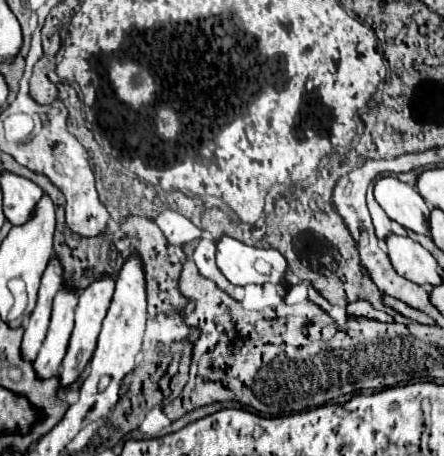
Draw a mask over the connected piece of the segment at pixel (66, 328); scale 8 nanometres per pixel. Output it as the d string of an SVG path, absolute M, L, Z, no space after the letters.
M61 288L53 300L53 312L51 312L47 338L43 340L39 356L33 362L33 368L39 380L57 376L61 368L61 360L65 356L65 348L69 344L69 336L73 330L73 312L77 306L77 298L79 298L77 292Z

